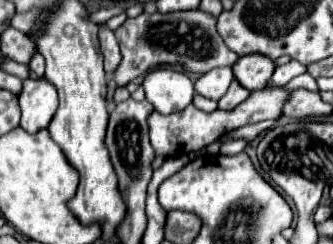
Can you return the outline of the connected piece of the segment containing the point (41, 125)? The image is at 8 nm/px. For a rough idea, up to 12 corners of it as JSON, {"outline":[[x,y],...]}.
{"outline":[[45,78],[23,82],[21,126],[35,134],[49,126],[57,90]]}

